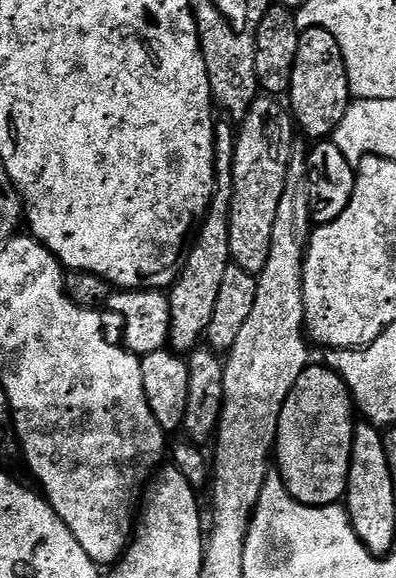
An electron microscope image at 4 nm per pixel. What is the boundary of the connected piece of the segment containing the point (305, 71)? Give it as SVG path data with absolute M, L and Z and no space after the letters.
M307 27L298 34L297 56L293 61L293 72L289 78L289 90L287 92L288 106L291 108L292 118L296 126L301 127L310 135L310 140L321 141L332 136L337 126L343 121L351 102L349 89L349 70L345 67L345 58L341 52L341 46L337 44L336 37L322 27Z

